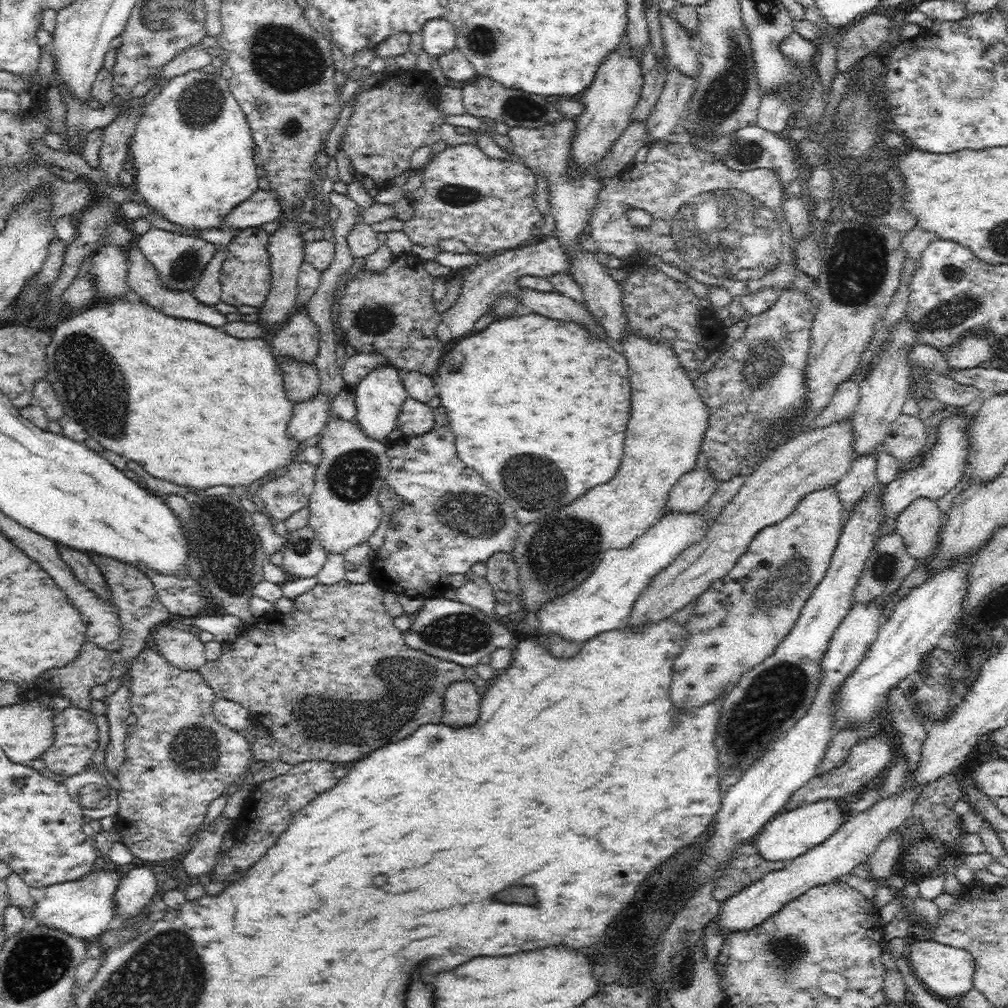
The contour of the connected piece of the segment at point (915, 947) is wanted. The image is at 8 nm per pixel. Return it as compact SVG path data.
M932 940L916 941L907 947L907 958L925 988L944 998L962 995L973 988L972 976L976 970L974 957L964 949Z

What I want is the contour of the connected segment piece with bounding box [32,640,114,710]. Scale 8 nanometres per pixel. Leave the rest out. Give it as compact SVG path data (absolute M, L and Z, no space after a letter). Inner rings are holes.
M87 640L76 660L66 666L42 672L39 678L32 684L32 689L39 693L45 690L46 682L50 682L50 690L54 690L62 697L68 698L71 701L72 707L86 710L90 708L90 702L93 699L90 695L92 688L97 685L104 685L107 681L110 681L110 672L112 672L113 664L108 651ZM34 684L38 688L34 688Z

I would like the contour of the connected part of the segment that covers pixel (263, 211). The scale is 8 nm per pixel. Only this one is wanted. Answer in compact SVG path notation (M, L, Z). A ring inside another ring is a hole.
M258 189L246 202L232 210L222 228L238 228L240 231L246 228L259 227L268 222L273 222L282 217L282 207L276 193L272 190Z

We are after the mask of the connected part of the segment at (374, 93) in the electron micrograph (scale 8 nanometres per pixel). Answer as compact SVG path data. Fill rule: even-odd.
M399 69L386 75L371 89L360 93L355 100L355 107L347 124L339 149L350 157L351 165L356 170L357 181L370 178L377 190L394 185L395 179L409 171L410 158L416 150L440 140L440 126L445 123L446 115L437 106L437 90L434 79L429 73L415 69Z

